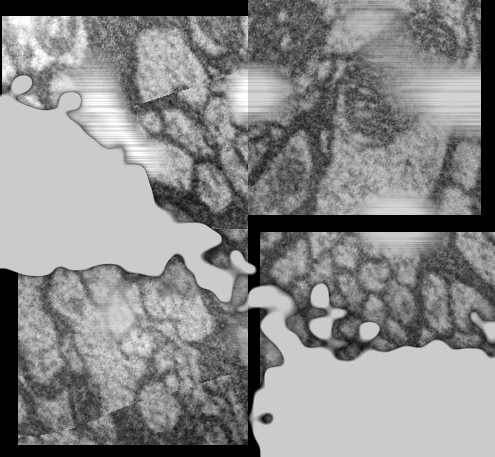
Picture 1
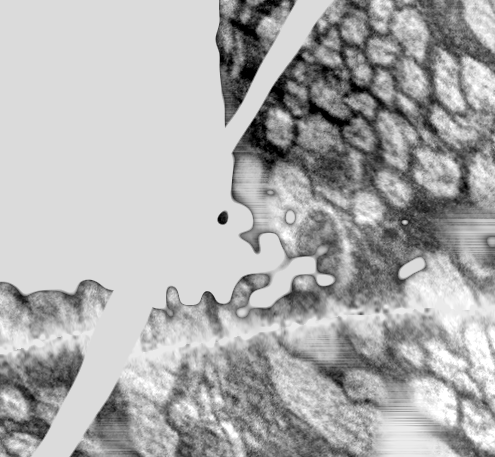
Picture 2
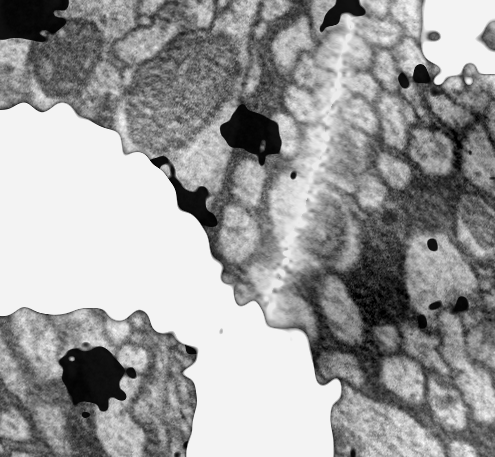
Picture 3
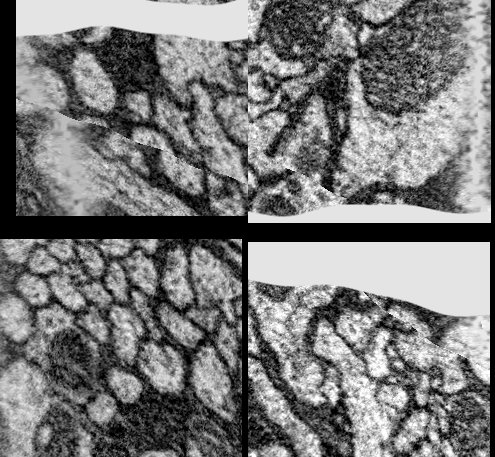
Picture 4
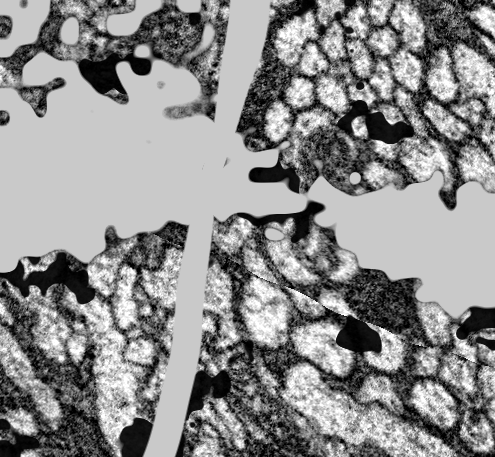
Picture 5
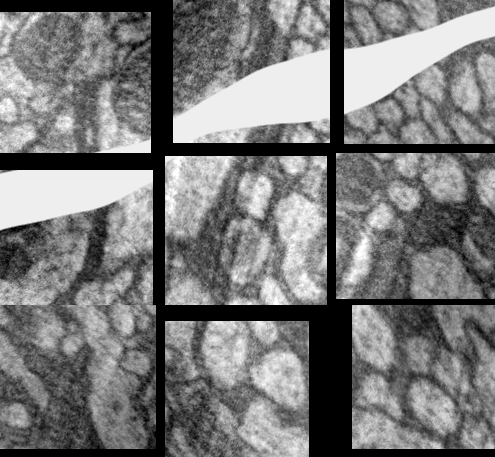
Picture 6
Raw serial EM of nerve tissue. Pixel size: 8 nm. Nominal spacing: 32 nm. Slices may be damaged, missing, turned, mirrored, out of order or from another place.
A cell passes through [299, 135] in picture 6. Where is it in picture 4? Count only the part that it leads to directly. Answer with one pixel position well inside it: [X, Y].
[16, 317]

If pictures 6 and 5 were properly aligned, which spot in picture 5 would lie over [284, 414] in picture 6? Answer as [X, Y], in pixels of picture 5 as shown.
[330, 382]

